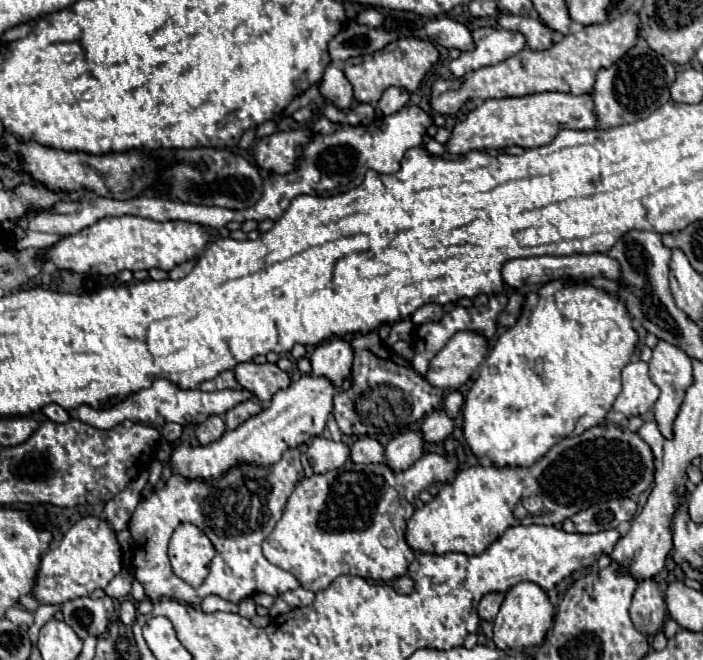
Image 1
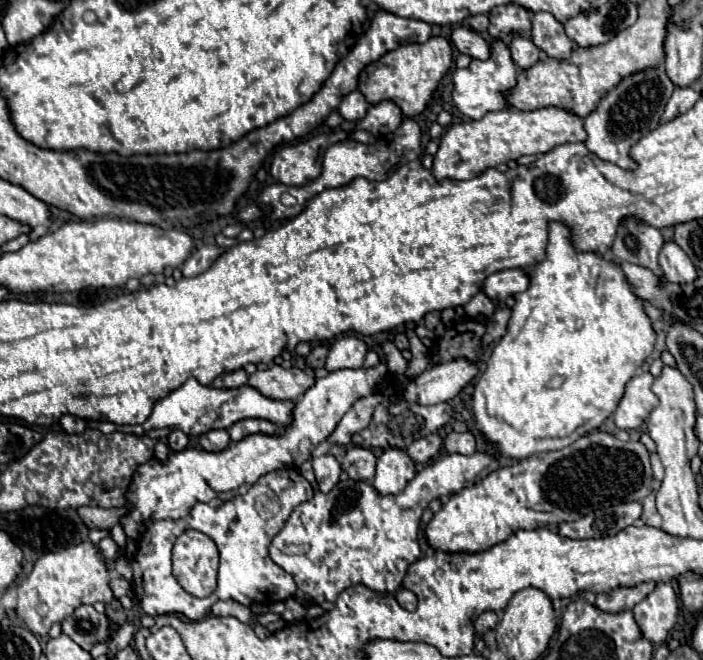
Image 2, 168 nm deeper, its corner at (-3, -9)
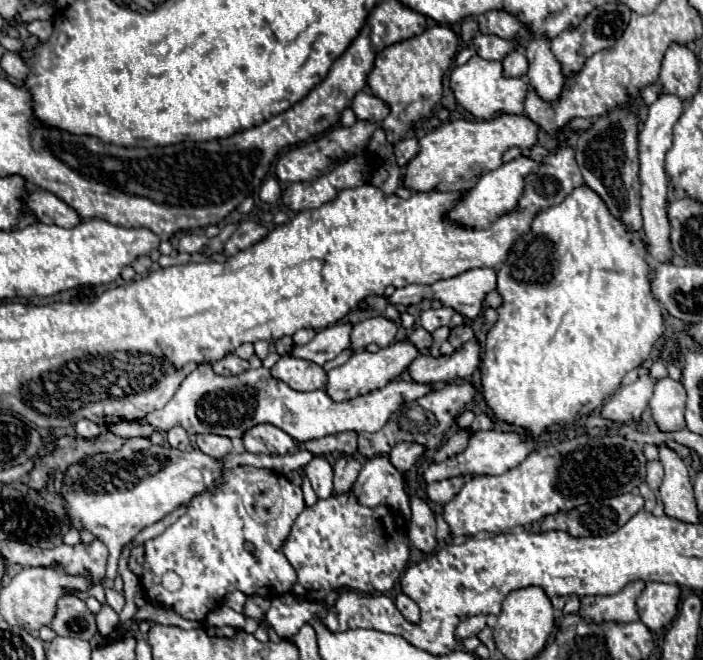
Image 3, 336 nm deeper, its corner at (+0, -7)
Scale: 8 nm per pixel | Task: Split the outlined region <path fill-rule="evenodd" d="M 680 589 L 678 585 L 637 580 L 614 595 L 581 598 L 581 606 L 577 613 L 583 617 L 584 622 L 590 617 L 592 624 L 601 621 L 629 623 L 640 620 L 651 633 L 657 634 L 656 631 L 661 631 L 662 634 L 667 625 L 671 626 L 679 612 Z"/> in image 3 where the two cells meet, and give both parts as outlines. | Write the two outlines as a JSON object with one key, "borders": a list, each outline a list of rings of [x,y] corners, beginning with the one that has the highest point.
{"borders":[[[[633,581],[626,585],[622,591],[608,596],[587,596],[581,598],[581,606],[577,613],[583,617],[584,622],[588,617],[592,624],[601,621],[629,623],[639,620],[636,608],[636,598],[641,595],[646,582]]],[[[646,582],[646,586],[638,598],[636,608],[639,620],[648,627],[651,633],[664,633],[667,625],[672,624],[680,607],[681,587],[678,585]]]]}

